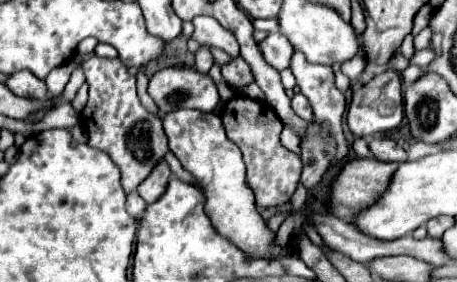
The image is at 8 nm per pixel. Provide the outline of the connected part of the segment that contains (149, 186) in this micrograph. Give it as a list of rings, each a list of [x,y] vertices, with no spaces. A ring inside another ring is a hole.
[[[165,159],[157,161],[157,165],[149,173],[149,177],[137,187],[137,191],[145,199],[145,203],[153,203],[153,201],[157,201],[159,195],[163,195],[169,177],[171,177],[171,171],[169,171],[169,165],[165,163]]]

